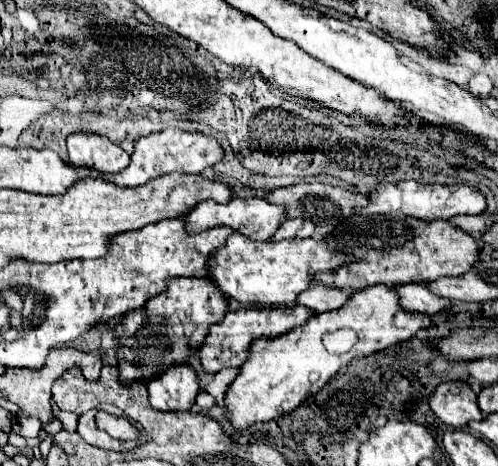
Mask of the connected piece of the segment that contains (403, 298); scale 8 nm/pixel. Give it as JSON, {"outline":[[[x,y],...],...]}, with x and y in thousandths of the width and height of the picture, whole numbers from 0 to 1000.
{"outline":[[[815,607],[815,612],[799,612],[791,616],[791,624],[799,629],[799,655],[811,667],[823,672],[851,672],[851,676],[876,676],[884,667],[904,663],[904,646],[900,642],[884,642],[876,633],[867,633],[851,612],[843,607]]]}

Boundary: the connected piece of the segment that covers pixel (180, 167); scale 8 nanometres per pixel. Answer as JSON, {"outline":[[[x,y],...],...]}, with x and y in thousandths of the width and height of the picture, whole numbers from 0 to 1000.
{"outline":[[[329,277],[321,285],[305,285],[293,294],[281,294],[273,303],[273,324],[261,337],[261,354],[253,363],[245,363],[233,376],[201,376],[193,371],[197,384],[209,384],[213,393],[237,397],[237,401],[277,401],[289,397],[301,384],[325,380],[329,371],[386,371],[398,376],[406,371],[414,358],[434,354],[446,341],[446,315],[438,311],[434,298],[406,290],[406,285],[378,285],[378,281],[361,281],[361,277]]]}

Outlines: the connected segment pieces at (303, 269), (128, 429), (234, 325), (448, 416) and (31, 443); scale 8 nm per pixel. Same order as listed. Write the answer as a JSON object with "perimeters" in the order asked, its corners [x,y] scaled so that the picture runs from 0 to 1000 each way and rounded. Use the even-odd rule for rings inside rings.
{"perimeters":[[[[466,500],[454,526],[430,539],[414,556],[418,590],[414,603],[430,607],[442,629],[478,650],[522,650],[522,655],[586,655],[586,642],[602,624],[618,620],[627,590],[647,582],[667,582],[691,564],[695,547],[667,547],[651,521],[635,513],[574,513],[562,521],[546,517],[506,517],[490,504]]],[[[197,882],[193,912],[197,912],[197,921],[209,921],[217,933],[237,938],[237,942],[245,942],[245,933],[269,933],[269,912],[261,912],[245,895],[217,891],[213,882]]],[[[486,659],[470,672],[454,672],[454,680],[422,702],[422,715],[410,732],[410,745],[402,749],[406,788],[414,800],[438,800],[450,788],[486,788],[486,779],[498,770],[498,745],[510,727],[522,723],[554,723],[570,719],[594,697],[610,697],[627,667],[610,667],[610,659],[530,659],[530,663],[498,663]]],[[[900,818],[880,826],[863,852],[863,878],[888,908],[912,921],[928,921],[948,899],[968,899],[956,843],[928,818]]],[[[24,927],[16,929],[16,951],[34,959],[34,961],[50,961],[50,959],[70,959],[82,951],[80,940],[46,940],[38,933],[32,933]]]]}

